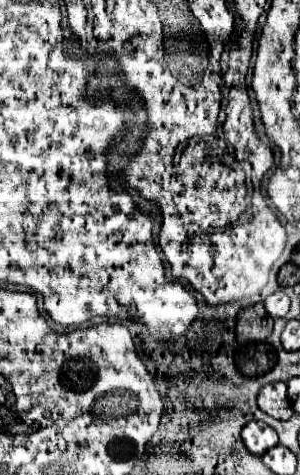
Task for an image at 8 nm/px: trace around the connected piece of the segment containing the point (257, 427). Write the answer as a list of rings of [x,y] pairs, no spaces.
[[[251,421],[243,427],[241,431],[241,437],[243,437],[243,443],[245,447],[249,449],[249,453],[253,455],[263,455],[267,453],[267,449],[275,447],[279,441],[277,441],[277,433],[265,425],[263,421]]]

